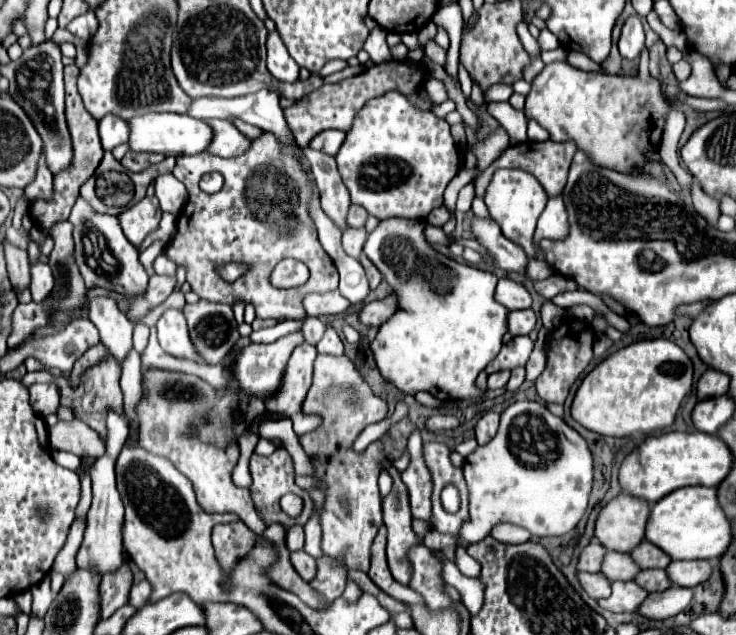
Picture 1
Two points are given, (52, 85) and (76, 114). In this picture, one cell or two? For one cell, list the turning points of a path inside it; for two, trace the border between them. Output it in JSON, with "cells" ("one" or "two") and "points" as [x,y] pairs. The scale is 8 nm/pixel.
{"cells":"two","points":[[54,175],[60,174],[60,171],[65,171],[71,165],[73,155],[72,138],[66,121],[65,112],[66,104],[64,91],[64,67]]}

